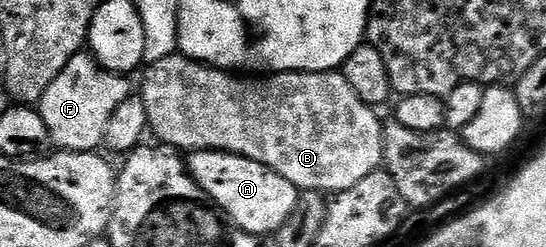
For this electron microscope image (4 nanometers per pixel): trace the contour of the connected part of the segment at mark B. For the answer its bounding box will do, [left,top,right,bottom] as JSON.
[140,54,383,194]

